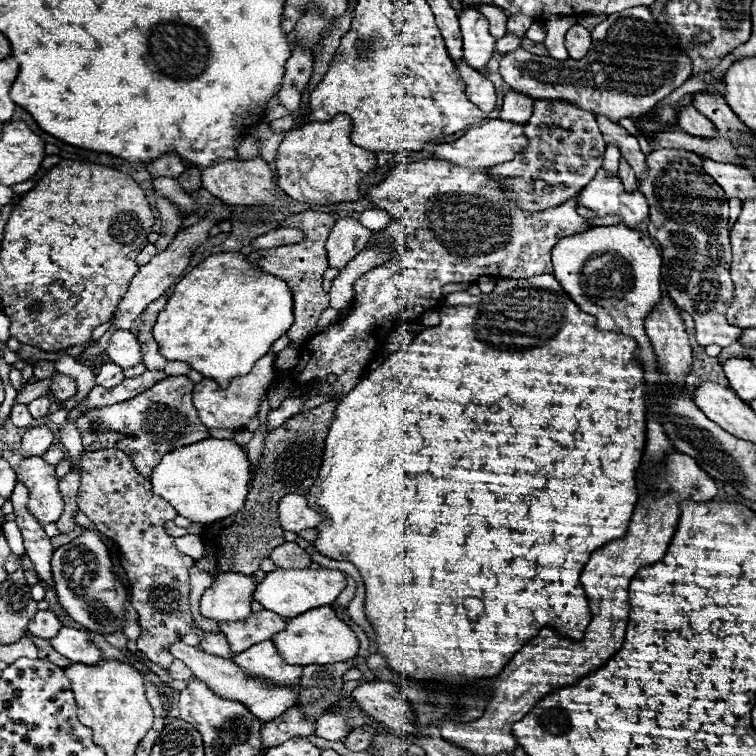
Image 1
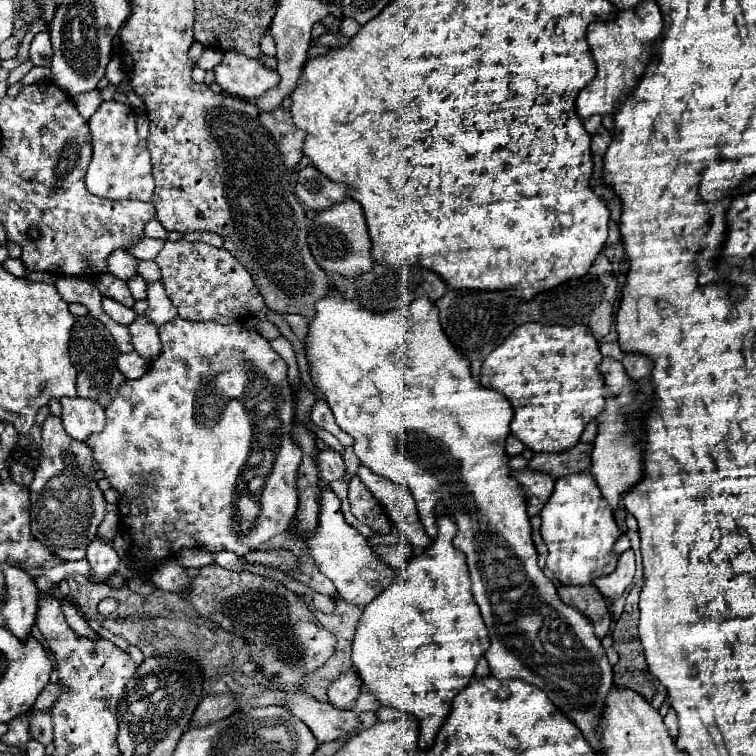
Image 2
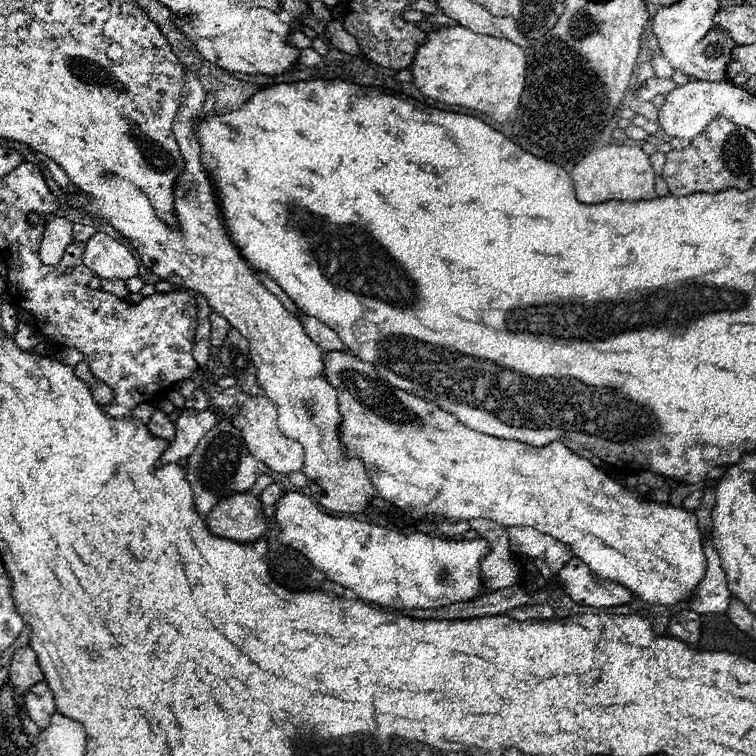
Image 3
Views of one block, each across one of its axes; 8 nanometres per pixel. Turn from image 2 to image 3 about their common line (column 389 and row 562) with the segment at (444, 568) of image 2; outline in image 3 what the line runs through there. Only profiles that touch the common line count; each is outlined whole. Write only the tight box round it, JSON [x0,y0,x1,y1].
[322,350,706,604]

